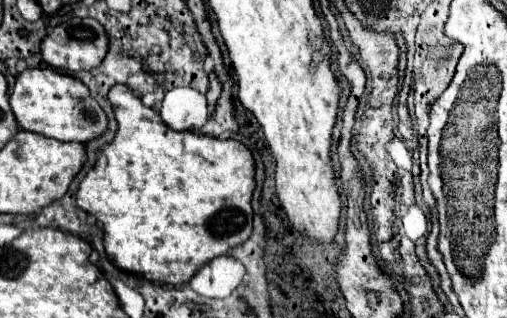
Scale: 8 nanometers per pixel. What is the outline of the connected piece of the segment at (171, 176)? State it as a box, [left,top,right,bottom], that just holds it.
[76,84,256,286]

